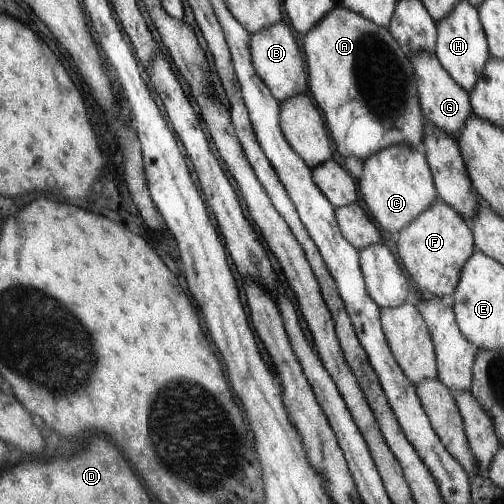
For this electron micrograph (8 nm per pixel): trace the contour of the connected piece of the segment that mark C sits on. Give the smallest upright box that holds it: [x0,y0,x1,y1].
[359,143,438,233]

